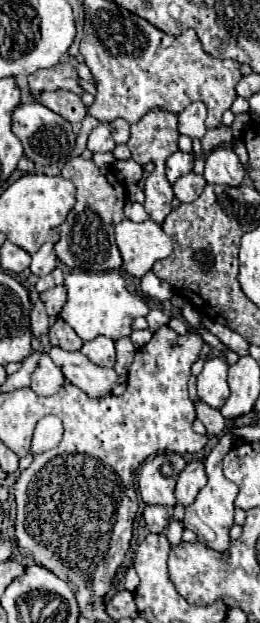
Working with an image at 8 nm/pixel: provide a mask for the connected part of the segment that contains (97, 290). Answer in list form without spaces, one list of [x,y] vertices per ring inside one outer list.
[[[118,270],[100,273],[69,272],[65,276],[65,288],[67,288],[67,304],[61,312],[61,318],[79,334],[83,342],[89,342],[97,336],[107,336],[111,340],[131,336],[131,322],[137,316],[149,314],[147,304],[127,290],[125,280]]]

